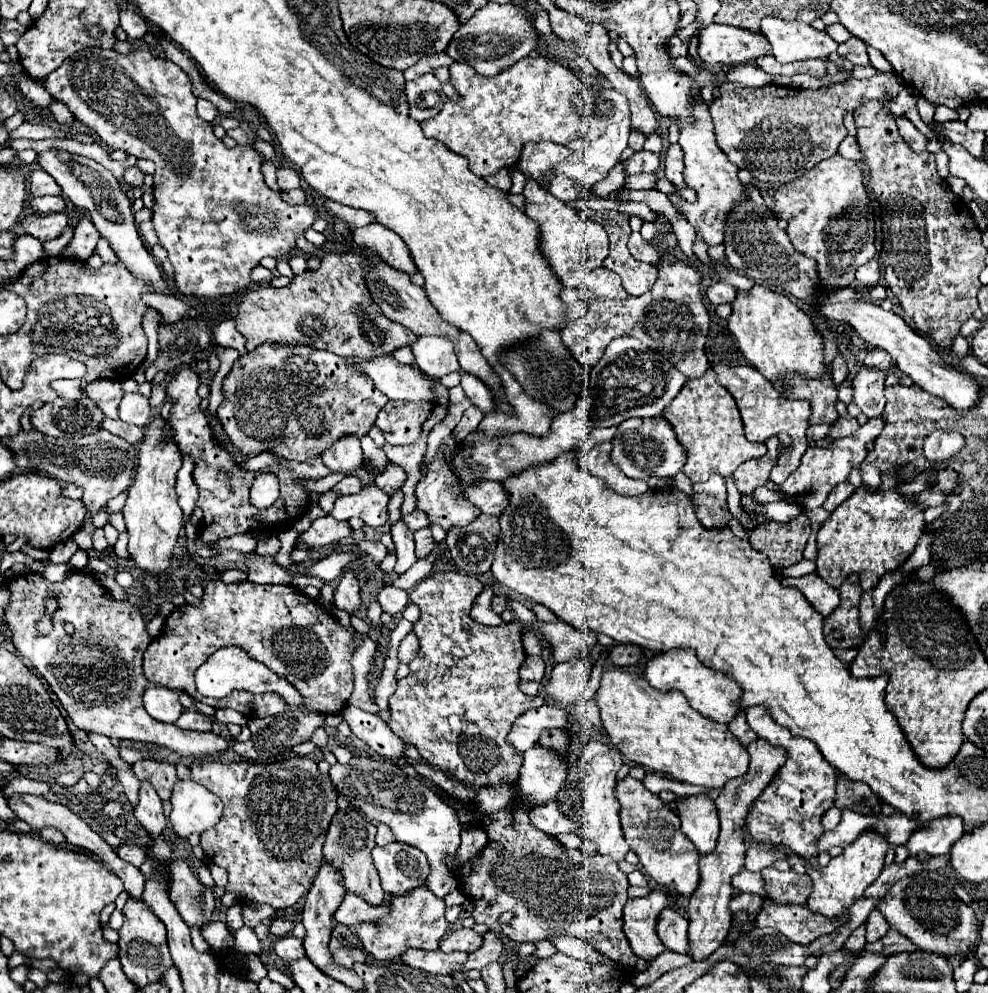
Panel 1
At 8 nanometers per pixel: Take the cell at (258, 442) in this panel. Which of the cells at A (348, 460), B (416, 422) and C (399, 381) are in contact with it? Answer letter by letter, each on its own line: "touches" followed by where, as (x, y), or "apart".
A: touches (339, 440)
B: touches (379, 410)
C: touches (368, 378)

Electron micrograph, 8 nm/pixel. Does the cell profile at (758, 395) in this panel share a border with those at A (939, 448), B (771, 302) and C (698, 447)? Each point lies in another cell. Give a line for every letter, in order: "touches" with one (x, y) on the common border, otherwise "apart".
A: apart
B: touches (760, 373)
C: touches (736, 406)

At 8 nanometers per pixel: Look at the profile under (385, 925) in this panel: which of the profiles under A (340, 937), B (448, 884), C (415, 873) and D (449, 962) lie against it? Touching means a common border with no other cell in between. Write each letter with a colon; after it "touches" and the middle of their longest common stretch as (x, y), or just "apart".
A: touches (360, 940)
B: touches (432, 891)
C: touches (407, 892)
D: touches (417, 948)

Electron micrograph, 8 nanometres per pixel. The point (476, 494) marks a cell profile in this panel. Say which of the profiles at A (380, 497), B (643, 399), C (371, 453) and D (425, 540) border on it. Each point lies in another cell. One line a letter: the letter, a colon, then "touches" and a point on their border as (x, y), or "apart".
A: apart
B: touches (481, 480)
C: apart
D: apart

